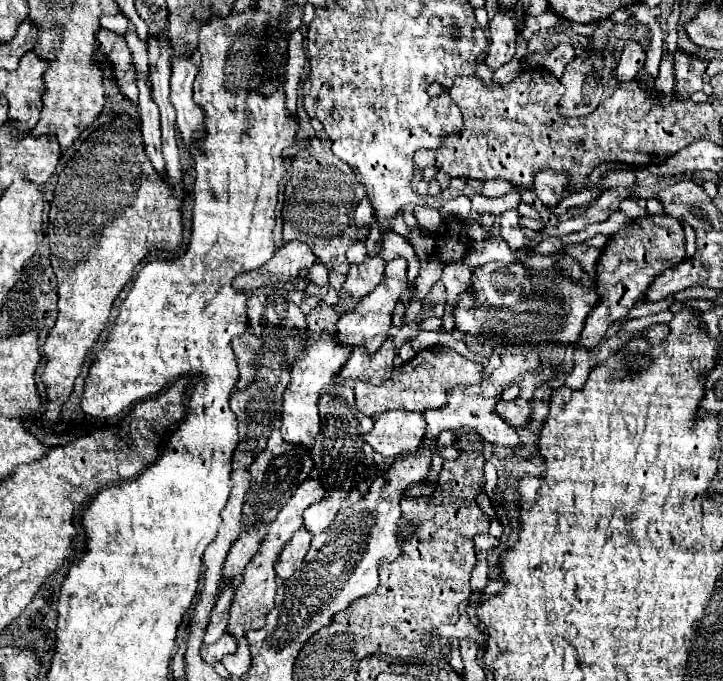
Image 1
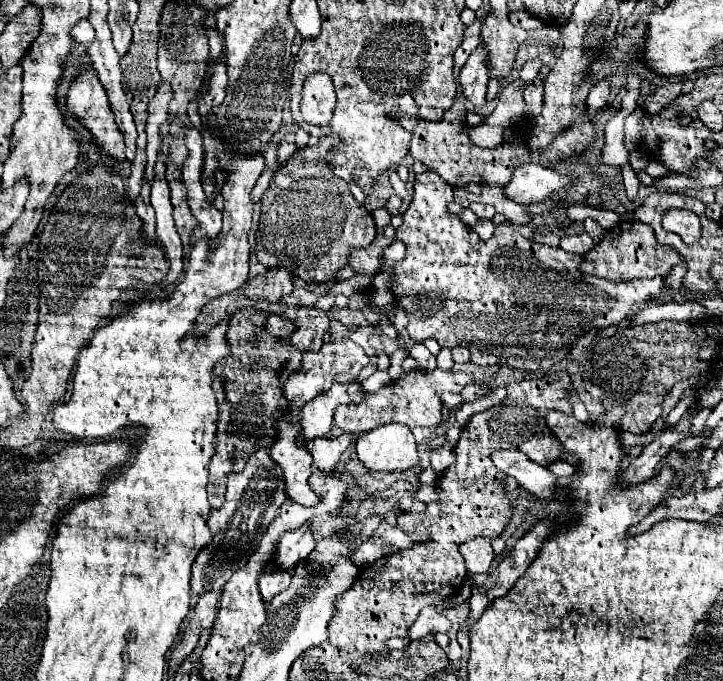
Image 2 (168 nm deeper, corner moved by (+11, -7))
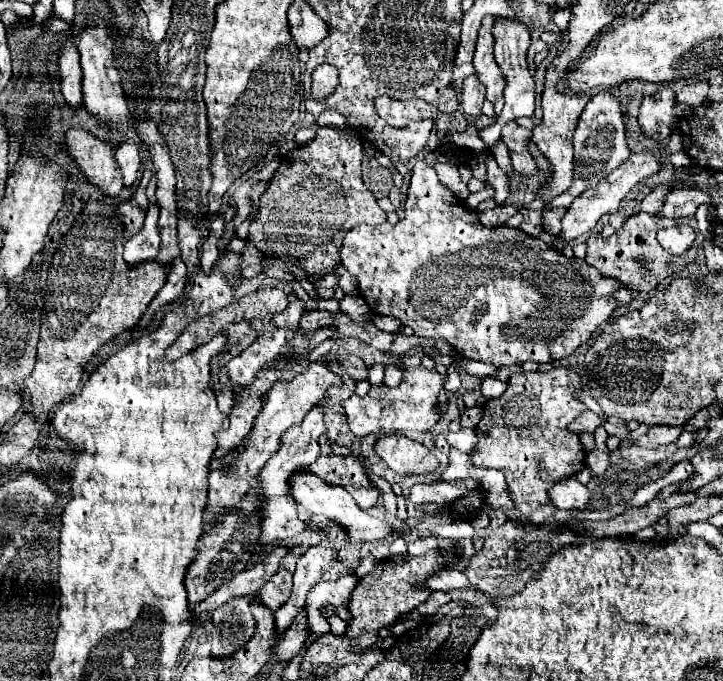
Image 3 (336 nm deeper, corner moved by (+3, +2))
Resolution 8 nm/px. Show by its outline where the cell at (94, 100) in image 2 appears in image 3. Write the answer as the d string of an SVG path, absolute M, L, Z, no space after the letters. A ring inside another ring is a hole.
M71 128L65 134L65 148L69 158L81 170L85 182L93 184L111 198L121 192L119 166L115 162L113 148L107 142L95 140L91 134Z

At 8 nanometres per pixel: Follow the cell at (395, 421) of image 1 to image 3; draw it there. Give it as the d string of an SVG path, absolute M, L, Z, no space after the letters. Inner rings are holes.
M383 436L375 444L375 452L399 476L427 476L439 468L439 462L423 444L405 436Z

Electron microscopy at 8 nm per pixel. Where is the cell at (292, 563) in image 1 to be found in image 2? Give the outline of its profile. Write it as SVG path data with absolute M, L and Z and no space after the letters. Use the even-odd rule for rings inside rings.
M265 569L259 577L259 591L261 591L263 601L269 603L279 591L289 587L289 581L291 581L289 573L277 573L277 569L273 569L273 573L269 573L269 569Z

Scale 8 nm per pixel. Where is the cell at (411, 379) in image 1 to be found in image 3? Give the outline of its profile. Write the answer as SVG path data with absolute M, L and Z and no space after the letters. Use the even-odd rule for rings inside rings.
M419 366L419 368L405 368L403 382L397 388L387 388L379 384L379 386L373 386L369 394L363 398L353 394L349 400L343 402L349 432L357 438L365 438L367 434L373 434L373 432L393 434L393 432L409 432L409 430L417 430L417 432L431 430L439 420L435 406L437 406L437 396L439 396L439 390L443 388L443 382L445 382L443 374Z

